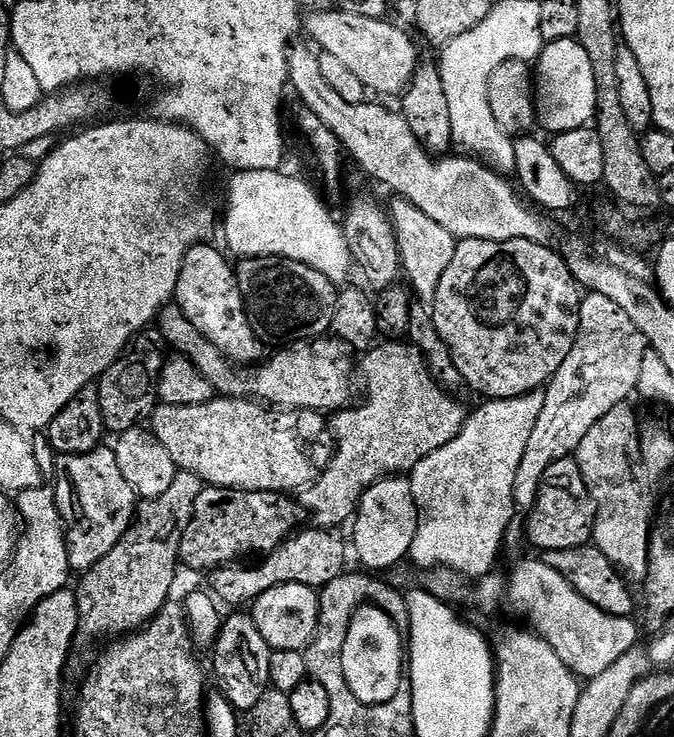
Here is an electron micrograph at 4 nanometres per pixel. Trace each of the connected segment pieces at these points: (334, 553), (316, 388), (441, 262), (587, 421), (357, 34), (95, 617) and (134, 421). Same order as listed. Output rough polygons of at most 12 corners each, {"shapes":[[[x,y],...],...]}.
{"shapes":[[[313,527],[248,572],[249,601],[345,575],[344,544]],[[174,302],[163,343],[221,397],[335,414],[353,403],[354,350],[305,340],[240,371]],[[403,198],[393,201],[403,275],[435,297],[458,241]],[[588,292],[580,332],[542,396],[514,486],[540,481],[640,387],[650,351],[610,298]],[[309,11],[302,28],[369,93],[399,97],[416,44],[384,18]],[[180,472],[75,585],[83,635],[169,603],[202,482]],[[137,336],[100,376],[98,411],[121,434],[151,421],[166,359]]]}

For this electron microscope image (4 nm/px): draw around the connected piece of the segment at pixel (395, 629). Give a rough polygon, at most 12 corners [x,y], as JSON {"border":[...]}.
{"border":[[383,614],[353,619],[346,686],[389,701],[406,672],[406,640]]}

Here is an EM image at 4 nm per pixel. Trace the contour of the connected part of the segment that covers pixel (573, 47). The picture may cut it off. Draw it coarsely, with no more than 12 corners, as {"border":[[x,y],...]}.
{"border":[[579,40],[534,64],[539,123],[559,134],[595,117],[594,66]]}

